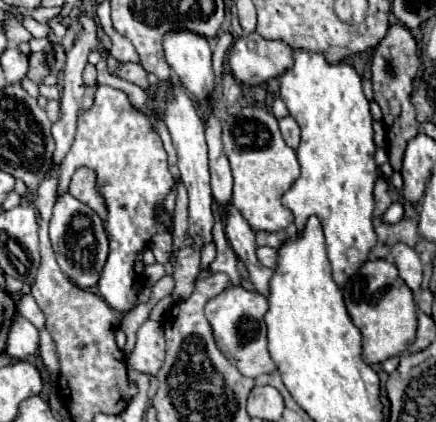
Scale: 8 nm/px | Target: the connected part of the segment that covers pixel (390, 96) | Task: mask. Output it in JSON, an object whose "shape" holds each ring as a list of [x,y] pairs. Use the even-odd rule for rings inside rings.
{"shape":[[[402,24],[390,26],[384,40],[376,46],[374,58],[372,58],[372,84],[374,84],[374,100],[382,108],[384,114],[384,128],[388,132],[390,144],[388,144],[388,156],[390,164],[396,172],[402,168],[402,156],[404,148],[408,146],[408,140],[412,140],[418,134],[418,122],[416,122],[416,108],[410,102],[410,94],[414,90],[412,82],[418,72],[418,46],[414,36],[408,28]]]}

